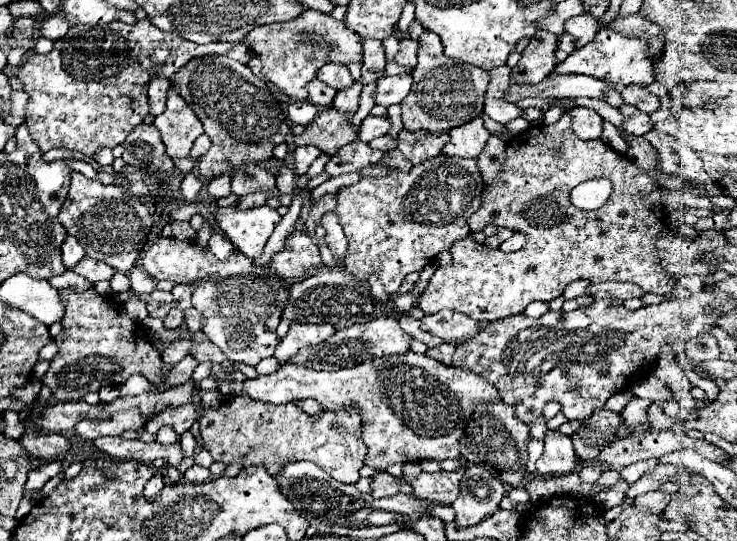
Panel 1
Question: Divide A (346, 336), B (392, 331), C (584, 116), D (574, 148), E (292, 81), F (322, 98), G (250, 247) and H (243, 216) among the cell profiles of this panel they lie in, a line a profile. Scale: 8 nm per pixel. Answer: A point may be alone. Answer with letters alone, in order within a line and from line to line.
A B
C
D
E
F
G H

